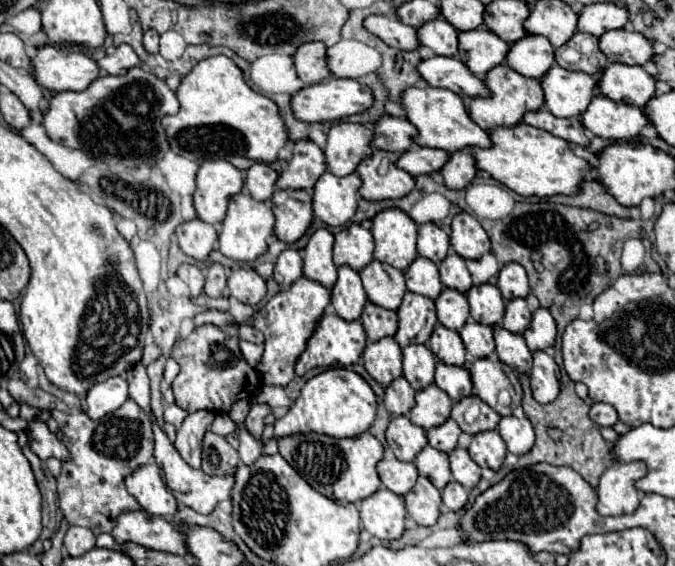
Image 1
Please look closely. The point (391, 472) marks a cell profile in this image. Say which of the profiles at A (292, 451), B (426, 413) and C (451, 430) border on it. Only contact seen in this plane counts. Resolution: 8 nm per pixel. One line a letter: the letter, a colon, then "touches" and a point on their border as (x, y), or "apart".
A: touches (378, 473)
B: apart
C: apart

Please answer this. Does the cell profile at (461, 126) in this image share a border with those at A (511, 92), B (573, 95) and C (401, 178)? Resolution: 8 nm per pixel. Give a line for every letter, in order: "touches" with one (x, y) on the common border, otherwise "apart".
A: touches (473, 119)
B: apart
C: apart

